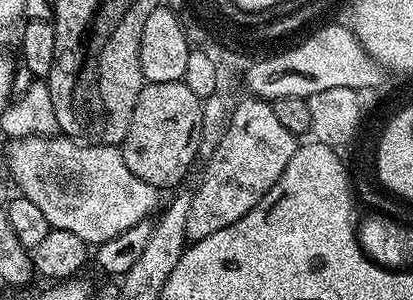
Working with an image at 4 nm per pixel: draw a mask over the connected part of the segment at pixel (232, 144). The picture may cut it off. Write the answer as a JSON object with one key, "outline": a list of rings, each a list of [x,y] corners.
{"outline":[[[255,97],[247,98],[237,107],[235,104],[231,108],[226,133],[222,141],[218,141],[218,149],[214,149],[214,153],[203,164],[204,172],[200,175],[200,184],[195,184],[194,201],[190,203],[190,213],[186,216],[188,241],[210,237],[210,233],[218,233],[218,229],[226,229],[226,225],[234,225],[234,221],[246,217],[246,213],[250,213],[250,209],[254,209],[254,205],[258,205],[258,201],[270,193],[278,177],[282,177],[286,165],[290,165],[290,157],[294,157],[298,136],[290,133],[290,129],[285,129],[278,121],[271,102]]]}

